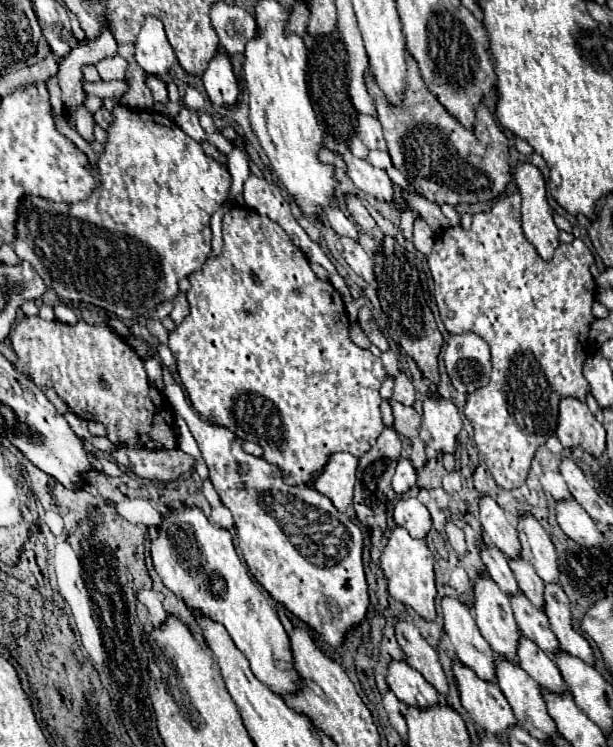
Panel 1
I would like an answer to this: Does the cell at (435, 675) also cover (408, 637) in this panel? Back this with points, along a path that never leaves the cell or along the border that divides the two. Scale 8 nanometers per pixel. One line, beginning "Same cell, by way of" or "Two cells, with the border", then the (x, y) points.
Same cell, by way of (429, 658)

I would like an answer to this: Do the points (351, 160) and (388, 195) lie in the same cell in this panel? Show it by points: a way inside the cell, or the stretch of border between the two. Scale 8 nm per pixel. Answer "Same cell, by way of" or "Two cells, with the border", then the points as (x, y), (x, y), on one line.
Same cell, by way of (371, 180)

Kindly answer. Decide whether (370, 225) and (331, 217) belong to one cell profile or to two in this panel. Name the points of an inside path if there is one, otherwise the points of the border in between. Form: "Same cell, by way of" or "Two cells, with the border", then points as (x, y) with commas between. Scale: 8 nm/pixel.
Two cells, with the border (344, 209), (346, 210), (346, 214), (348, 214), (348, 216), (354, 221), (355, 225), (360, 229), (360, 232)

